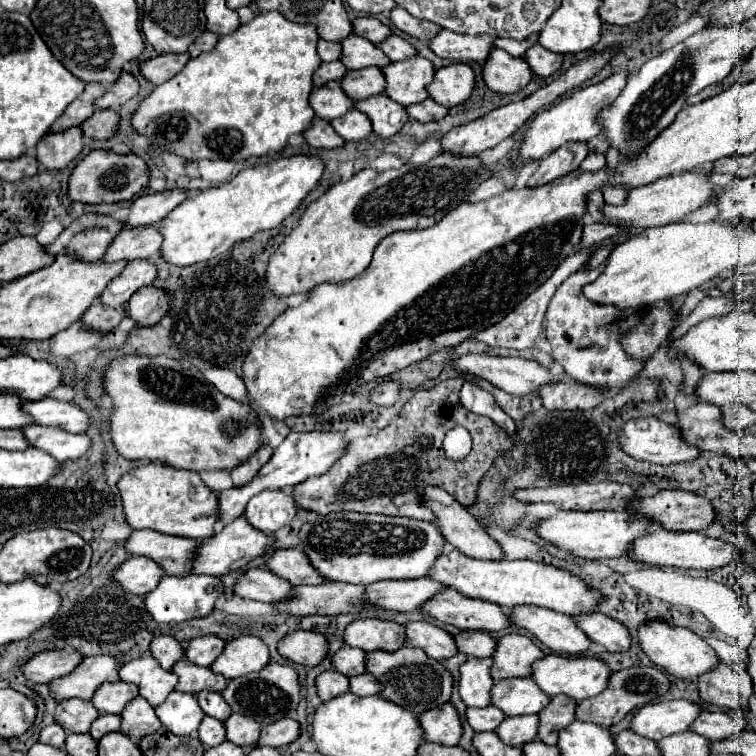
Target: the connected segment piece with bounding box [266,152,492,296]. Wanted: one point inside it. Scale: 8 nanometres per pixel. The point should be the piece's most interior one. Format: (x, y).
(334, 240)

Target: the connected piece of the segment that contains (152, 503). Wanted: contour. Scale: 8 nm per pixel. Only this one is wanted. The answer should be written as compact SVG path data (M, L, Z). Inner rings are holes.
M146 464L124 474L118 482L118 488L122 494L124 514L132 530L150 528L162 534L196 540L206 540L214 536L214 526L220 518L218 494L202 482L200 474L192 470L178 470L172 466Z

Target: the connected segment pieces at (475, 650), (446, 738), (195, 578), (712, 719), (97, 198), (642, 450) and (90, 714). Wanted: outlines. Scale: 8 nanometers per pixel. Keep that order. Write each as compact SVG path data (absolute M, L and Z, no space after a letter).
M462 630L454 636L458 652L474 658L490 656L496 648L496 640L488 632L474 632L474 630Z
M450 702L442 704L440 708L432 708L424 712L418 720L424 730L424 740L428 742L452 746L452 742L458 742L462 736L460 718Z
M188 574L188 576L166 576L160 580L156 590L146 594L146 610L156 622L184 622L190 618L204 618L214 612L216 600L224 594L224 584L218 576Z
M700 712L690 730L710 740L724 740L736 734L744 726L744 722L746 722L744 714L736 714L734 718L728 712Z
M92 150L72 170L68 180L68 198L84 204L124 202L146 190L146 182L148 182L148 168L140 156L116 154L112 150Z
M638 418L638 420L628 420L624 424L624 428L618 432L620 436L620 444L622 450L626 450L626 454L638 458L638 460L646 460L646 462L654 462L654 464L662 464L662 466L670 466L670 464L680 464L680 462L690 462L702 456L700 448L696 448L694 444L686 442L686 436L680 428L676 428L674 424L666 424L658 418Z
M72 698L68 702L60 702L56 706L54 720L66 730L66 732L88 732L90 724L96 720L98 710L92 706L92 702Z

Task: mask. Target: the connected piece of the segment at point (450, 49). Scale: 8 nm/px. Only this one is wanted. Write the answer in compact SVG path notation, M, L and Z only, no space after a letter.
M440 30L432 40L430 40L430 50L440 56L448 58L452 62L484 62L488 56L488 50L492 48L494 38L488 34L480 36L468 36L468 34L458 34L452 30Z

